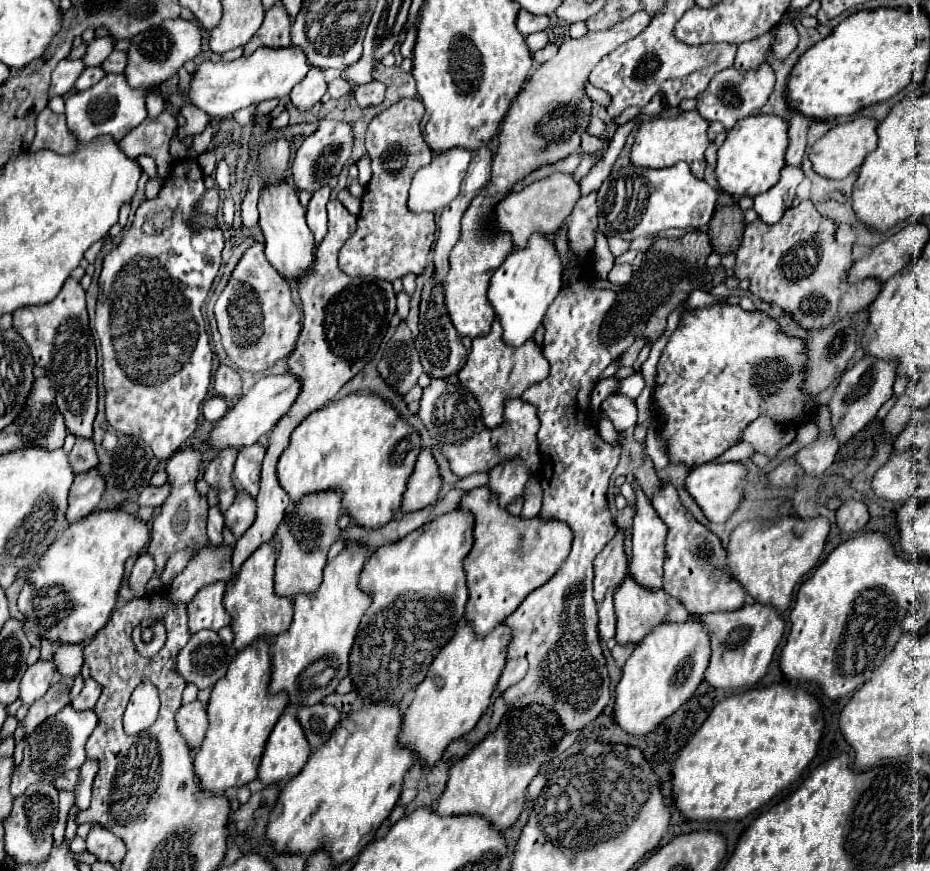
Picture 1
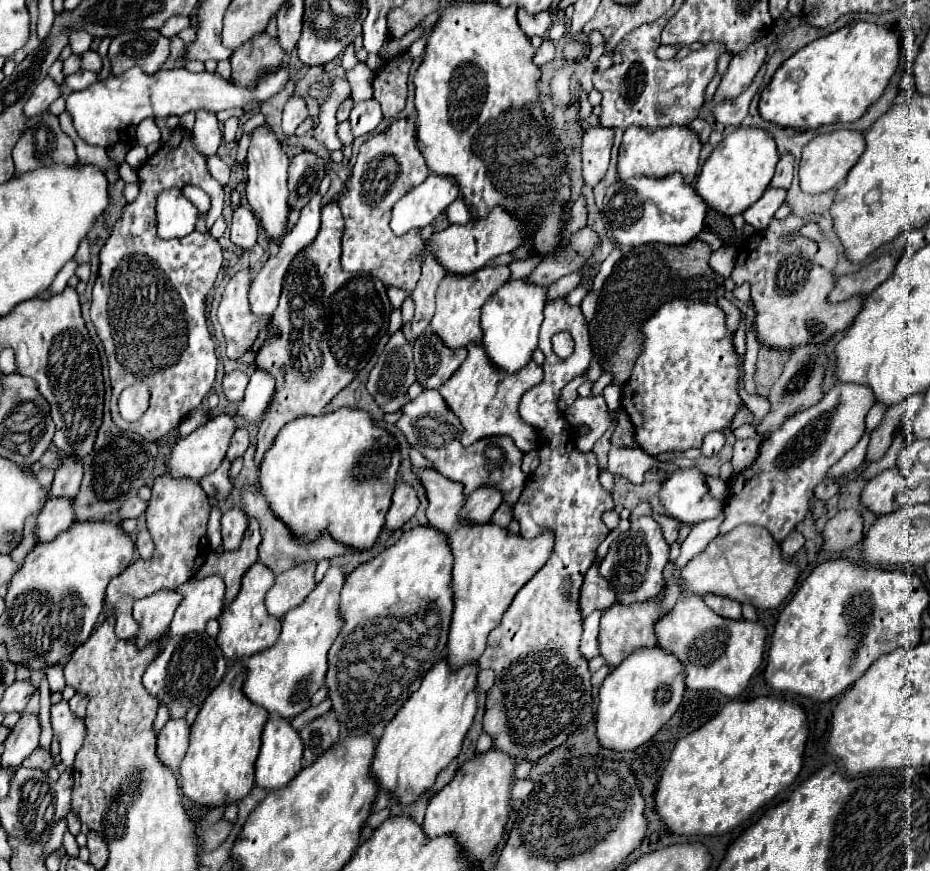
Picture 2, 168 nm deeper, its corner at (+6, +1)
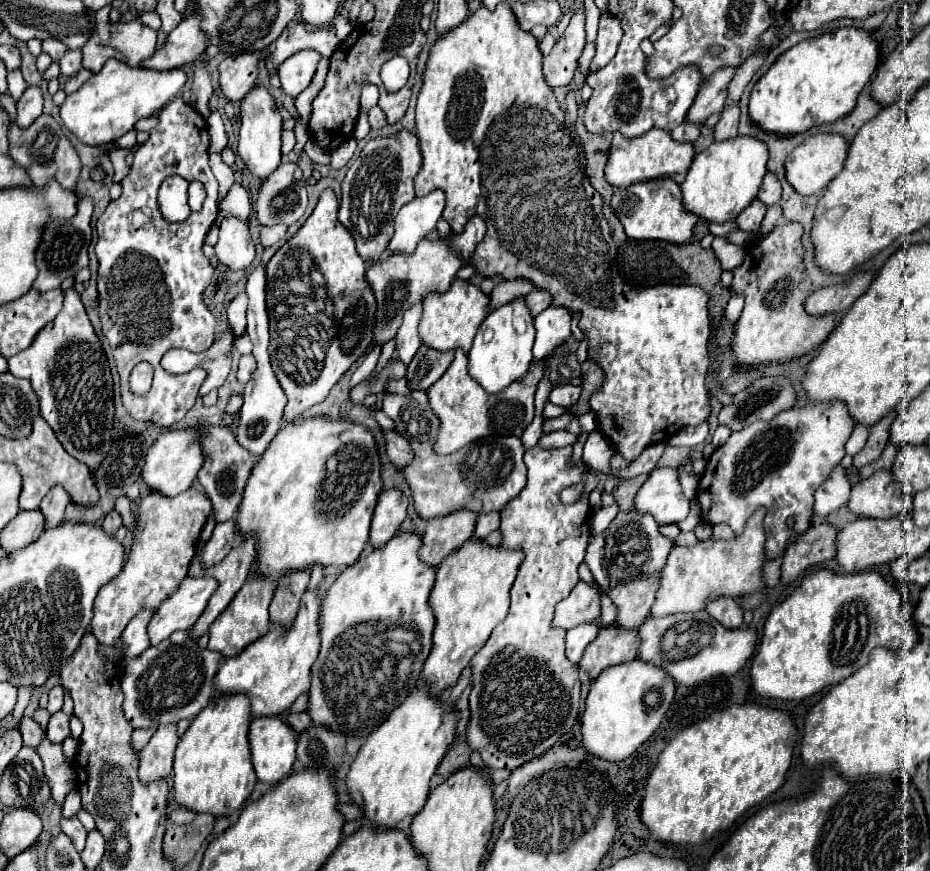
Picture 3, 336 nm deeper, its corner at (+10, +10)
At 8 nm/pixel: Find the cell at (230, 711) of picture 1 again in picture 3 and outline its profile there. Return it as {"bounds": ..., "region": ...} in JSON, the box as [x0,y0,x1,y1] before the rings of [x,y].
{"bounds":[173,696,257,816],"region":[[[219,696],[209,702],[179,740],[173,764],[173,798],[197,814],[231,816],[251,796],[257,776],[249,752],[249,700],[245,696]]]}

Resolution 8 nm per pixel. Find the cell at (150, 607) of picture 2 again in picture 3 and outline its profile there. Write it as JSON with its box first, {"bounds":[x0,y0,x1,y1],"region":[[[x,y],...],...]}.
{"bounds":[123,610,153,658],"region":[[[141,610],[123,630],[123,658],[139,658],[149,648],[149,636],[145,636],[145,628],[153,616],[153,610]]]}

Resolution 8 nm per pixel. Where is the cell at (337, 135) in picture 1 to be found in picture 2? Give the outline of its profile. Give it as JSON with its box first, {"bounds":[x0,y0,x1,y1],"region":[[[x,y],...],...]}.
{"bounds":[289,151,325,209],"region":[[[301,151],[289,165],[289,207],[301,209],[317,191],[325,177],[325,161],[313,151]]]}

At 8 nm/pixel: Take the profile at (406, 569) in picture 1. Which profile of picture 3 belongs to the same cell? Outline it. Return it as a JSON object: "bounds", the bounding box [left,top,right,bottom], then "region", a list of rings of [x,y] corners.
{"bounds":[307,532,435,736],"region":[[[399,532],[383,548],[373,550],[369,556],[345,568],[327,590],[319,614],[321,650],[311,668],[307,708],[317,726],[327,726],[343,736],[369,736],[399,704],[403,704],[407,694],[417,688],[423,664],[431,652],[431,634],[435,626],[435,616],[427,602],[435,584],[435,568],[419,560],[419,548],[419,534]]]}

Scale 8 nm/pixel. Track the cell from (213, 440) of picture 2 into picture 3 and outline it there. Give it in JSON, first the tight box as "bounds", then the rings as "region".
{"bounds":[139,428,203,496],"region":[[[195,428],[167,430],[149,448],[139,476],[149,490],[153,490],[161,496],[177,496],[177,494],[185,492],[187,488],[191,488],[191,484],[197,478],[197,472],[201,468],[201,462],[203,462],[203,452],[201,452],[201,446],[197,444]]]}

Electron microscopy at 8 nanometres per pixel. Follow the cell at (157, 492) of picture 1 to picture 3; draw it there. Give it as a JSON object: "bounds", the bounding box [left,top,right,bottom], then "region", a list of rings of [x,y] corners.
{"bounds":[101,510,121,536],"region":[[[115,510],[109,512],[109,516],[105,516],[105,518],[103,518],[103,524],[101,524],[101,528],[103,528],[109,536],[113,536],[119,526],[121,526],[121,516],[119,516],[119,512],[115,512]]]}

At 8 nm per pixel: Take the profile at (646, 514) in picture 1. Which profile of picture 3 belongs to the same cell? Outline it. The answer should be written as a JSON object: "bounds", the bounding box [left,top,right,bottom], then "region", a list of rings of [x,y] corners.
{"bounds":[585,512,673,630],"region":[[[619,512],[603,534],[589,536],[585,564],[595,576],[597,586],[607,592],[617,606],[617,620],[613,622],[617,628],[629,630],[643,624],[655,600],[657,568],[665,564],[671,548],[673,542],[659,532],[653,516],[641,516],[637,512]]]}

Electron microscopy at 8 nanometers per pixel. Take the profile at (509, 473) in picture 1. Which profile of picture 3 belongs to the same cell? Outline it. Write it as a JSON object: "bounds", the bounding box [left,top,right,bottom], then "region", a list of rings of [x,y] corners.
{"bounds":[419,510,477,568],"region":[[[461,510],[441,520],[429,520],[427,532],[423,534],[423,544],[419,548],[419,558],[437,568],[441,560],[461,548],[473,534],[473,524],[477,520],[475,512]]]}

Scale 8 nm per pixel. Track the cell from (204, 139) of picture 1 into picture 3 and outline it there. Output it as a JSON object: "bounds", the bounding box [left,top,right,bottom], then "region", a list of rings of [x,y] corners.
{"bounds":[193,64,213,116],"region":[[[197,64],[195,66],[195,82],[193,82],[193,92],[197,94],[197,110],[203,112],[203,116],[209,116],[209,110],[207,110],[207,102],[209,102],[209,96],[213,94],[213,88],[211,88],[211,82],[209,82],[209,72],[205,68],[205,64]]]}

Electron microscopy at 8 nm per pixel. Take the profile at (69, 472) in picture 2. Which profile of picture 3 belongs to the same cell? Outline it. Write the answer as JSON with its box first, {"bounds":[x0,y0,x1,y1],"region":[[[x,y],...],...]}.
{"bounds":[41,488,69,530],"region":[[[53,488],[49,492],[49,496],[45,496],[45,500],[41,502],[41,512],[45,516],[45,530],[55,528],[63,522],[67,504],[69,504],[69,498],[65,496],[63,488]]]}

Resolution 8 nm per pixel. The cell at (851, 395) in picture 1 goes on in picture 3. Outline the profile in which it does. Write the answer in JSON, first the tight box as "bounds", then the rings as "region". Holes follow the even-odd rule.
{"bounds":[697,400,855,560],"region":[[[839,400],[829,404],[805,404],[799,410],[789,408],[769,422],[757,420],[743,430],[731,432],[727,442],[711,454],[707,468],[699,480],[697,504],[701,508],[701,522],[709,526],[727,524],[739,536],[749,516],[757,508],[765,508],[765,560],[779,558],[785,552],[785,546],[791,536],[807,532],[813,516],[813,494],[831,476],[833,468],[845,456],[845,442],[849,440],[851,430],[855,426],[847,414],[849,412],[845,412],[845,404],[841,404]],[[789,516],[795,516],[793,528],[787,526]]]}

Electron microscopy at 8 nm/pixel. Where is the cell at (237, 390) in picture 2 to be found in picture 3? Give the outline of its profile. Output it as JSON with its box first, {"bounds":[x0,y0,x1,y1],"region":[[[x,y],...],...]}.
{"bounds":[237,354,257,382],"region":[[[249,354],[249,356],[241,356],[241,360],[239,360],[239,370],[237,370],[237,378],[239,378],[239,382],[247,382],[249,378],[251,378],[251,374],[255,372],[255,368],[257,368],[257,362],[255,362],[255,358]]]}

